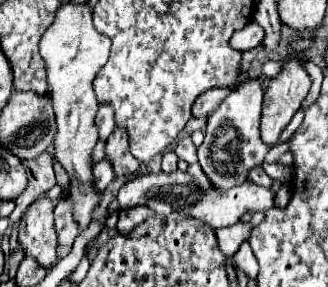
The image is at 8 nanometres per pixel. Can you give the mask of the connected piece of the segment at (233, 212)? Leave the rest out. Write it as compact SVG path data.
M190 164L186 172L176 170L176 172L170 172L170 174L166 174L166 172L140 174L140 176L132 178L130 182L126 182L120 188L118 202L120 202L122 208L148 206L160 216L168 216L172 212L182 212L184 216L202 220L204 224L212 226L214 230L240 222L242 214L246 214L246 212L254 214L256 210L266 212L266 210L274 208L274 200L272 200L272 190L270 188L256 186L254 182L248 180L242 186L236 186L236 188L230 188L228 192L222 192L220 188L214 188L210 184L210 180L202 172L200 164Z

